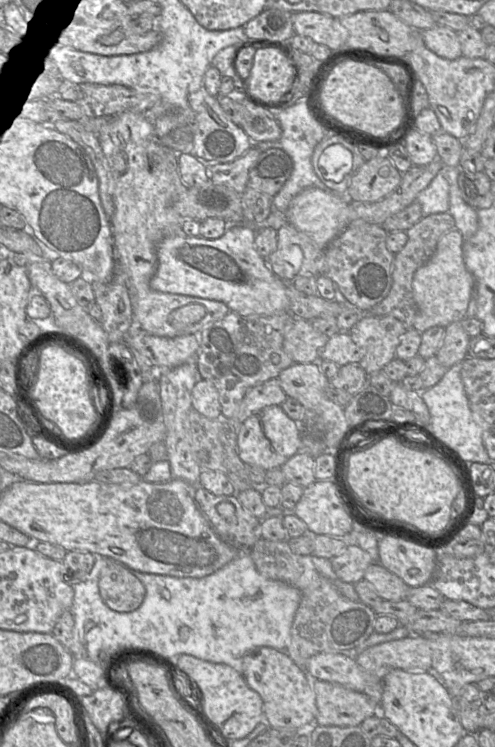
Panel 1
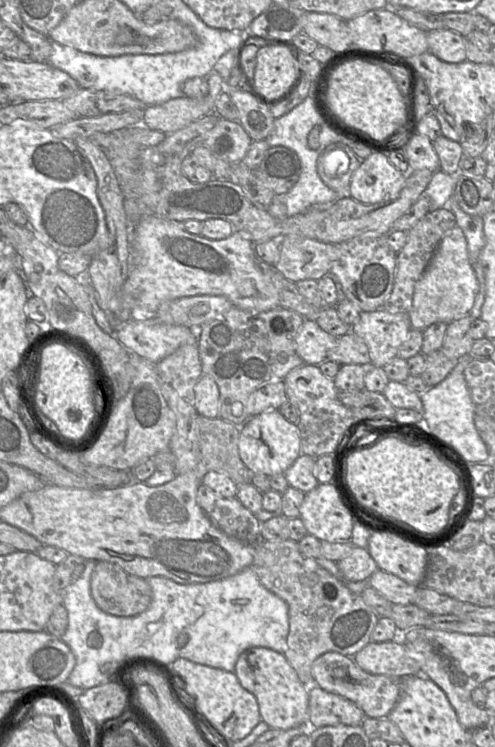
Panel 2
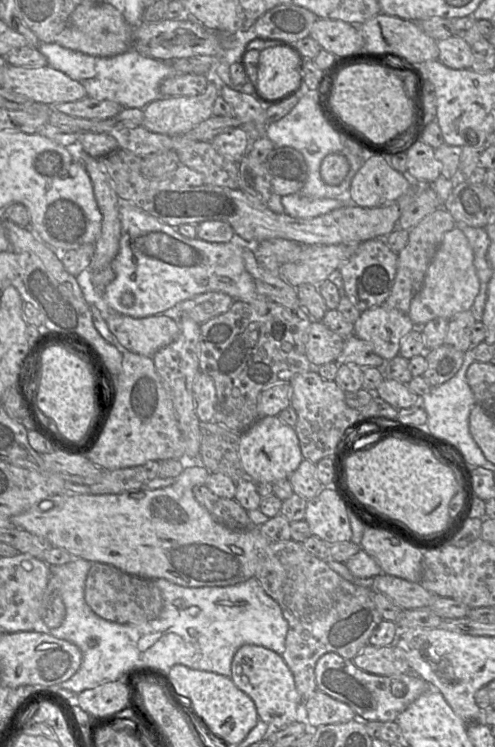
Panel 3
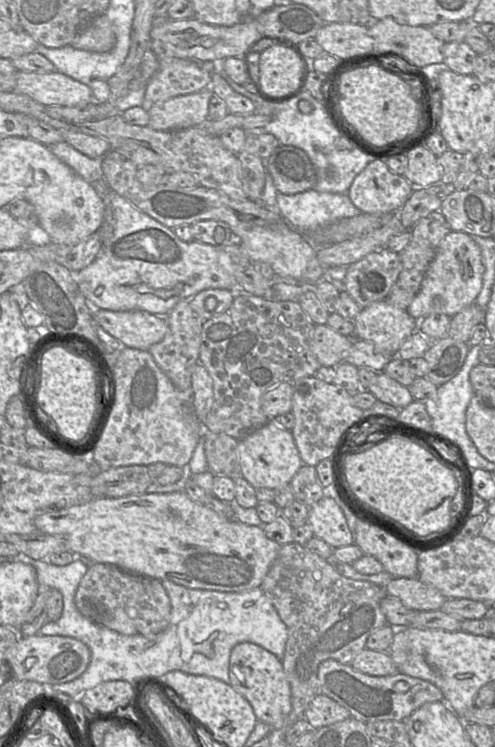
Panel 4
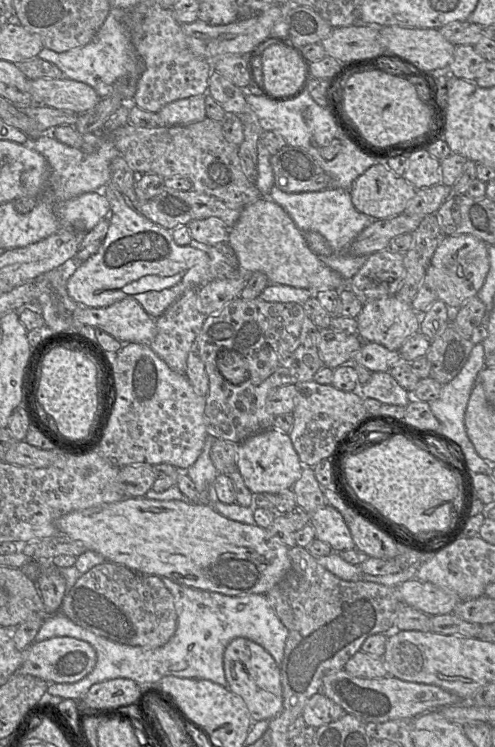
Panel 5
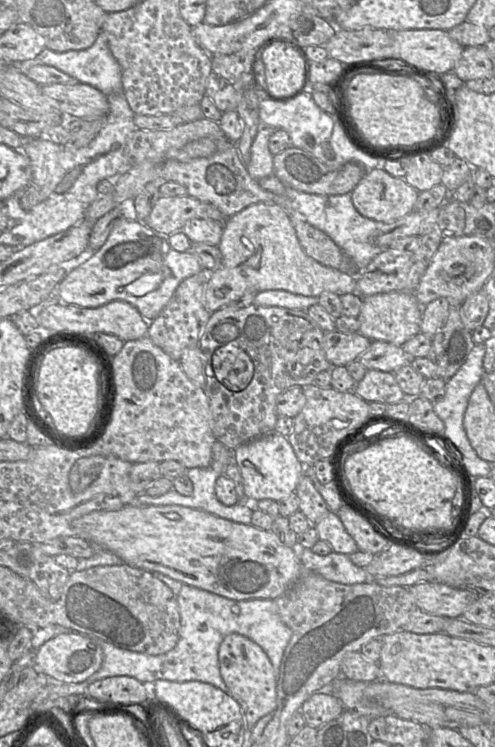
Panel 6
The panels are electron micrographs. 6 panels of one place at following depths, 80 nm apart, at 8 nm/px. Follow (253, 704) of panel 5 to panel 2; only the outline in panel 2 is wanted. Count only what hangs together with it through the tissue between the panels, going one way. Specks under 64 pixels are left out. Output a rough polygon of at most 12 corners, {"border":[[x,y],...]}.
{"border":[[244,651],[240,684],[270,728],[304,725],[309,686],[283,653]]}

